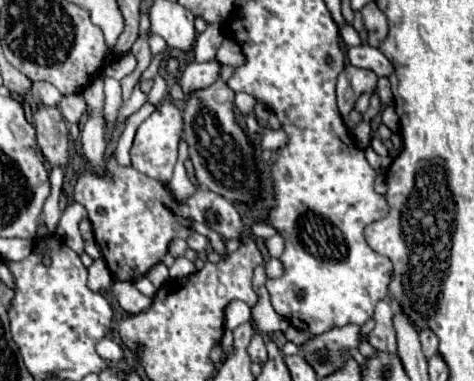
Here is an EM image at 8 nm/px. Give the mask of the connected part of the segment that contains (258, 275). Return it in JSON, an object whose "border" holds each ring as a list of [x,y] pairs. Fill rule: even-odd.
{"border":[[[258,266],[254,270],[254,290],[258,294],[258,304],[252,308],[252,320],[254,326],[258,328],[258,332],[264,334],[274,334],[274,332],[284,332],[290,324],[288,320],[284,320],[280,314],[276,314],[276,310],[270,304],[270,296],[266,290],[266,274],[264,274],[264,266]]]}

